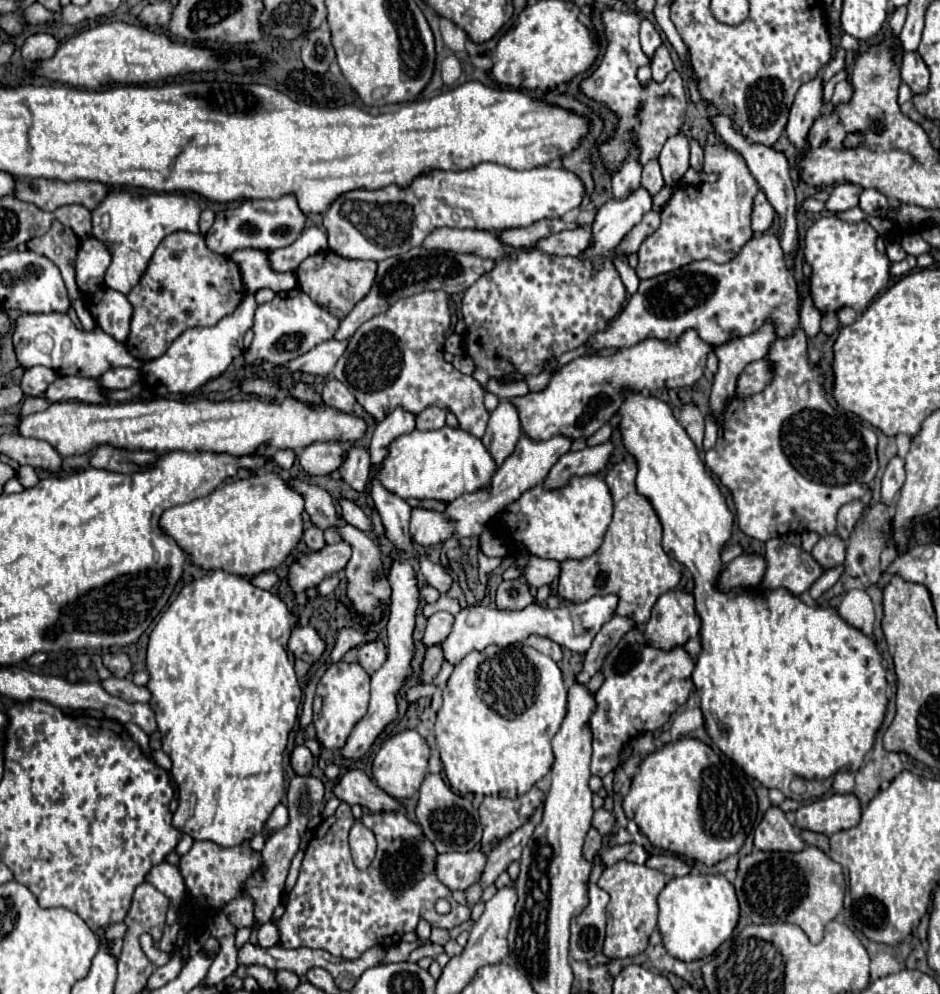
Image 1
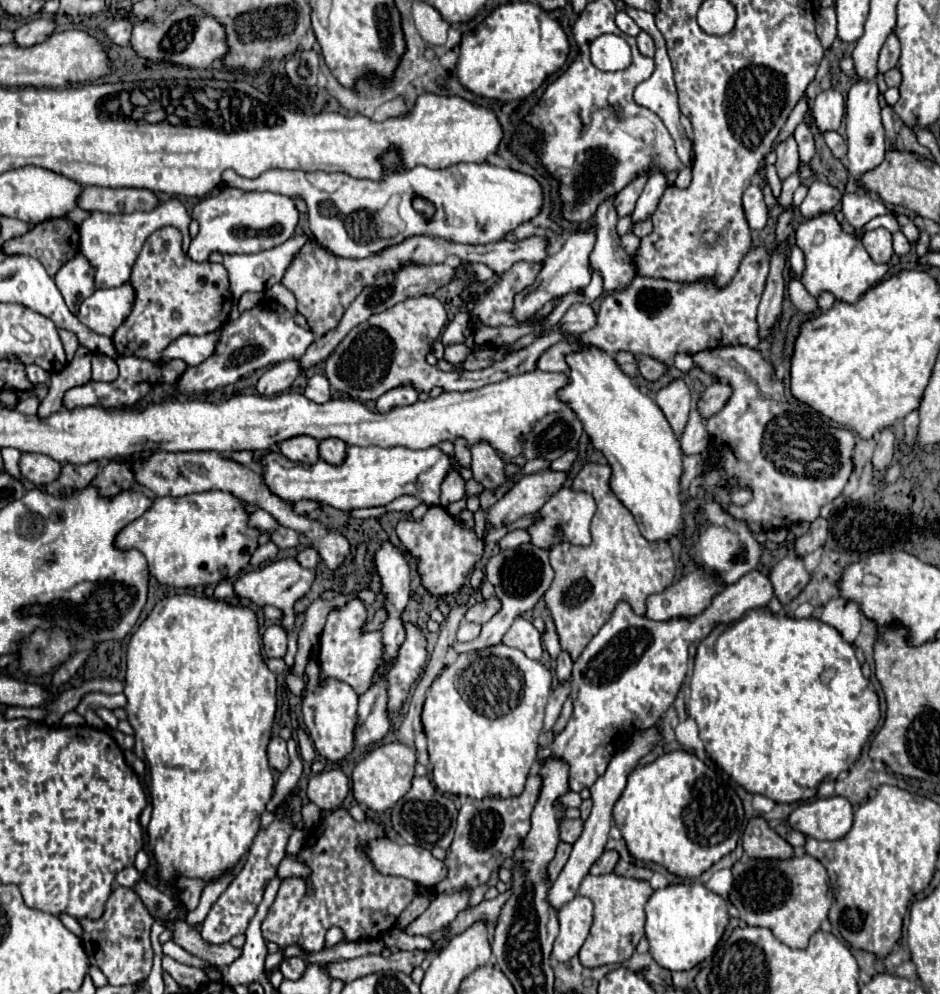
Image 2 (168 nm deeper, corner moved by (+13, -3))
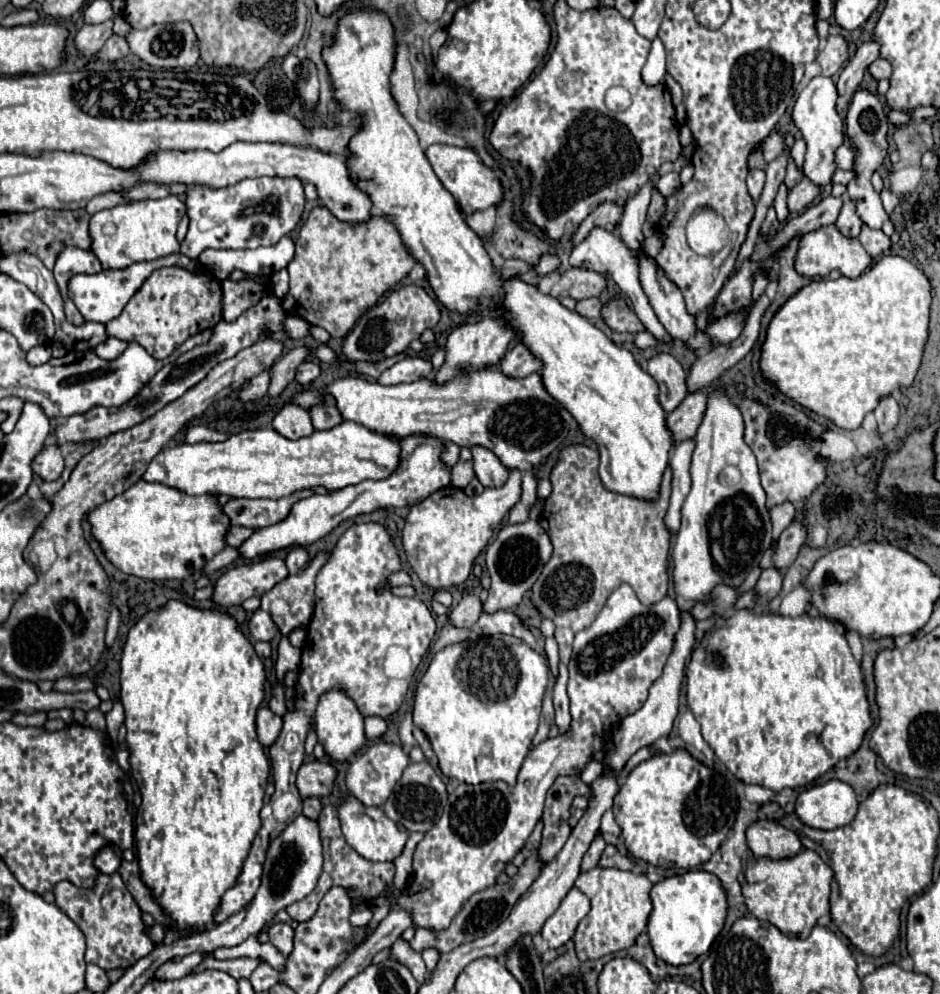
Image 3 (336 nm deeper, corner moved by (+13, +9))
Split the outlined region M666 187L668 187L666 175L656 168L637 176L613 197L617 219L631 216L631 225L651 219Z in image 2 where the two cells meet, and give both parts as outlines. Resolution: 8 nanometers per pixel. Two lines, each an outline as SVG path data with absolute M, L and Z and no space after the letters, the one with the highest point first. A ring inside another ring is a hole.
M656 168L650 170L646 185L638 197L632 212L631 225L651 219L652 213L654 213L658 203L660 203L660 197L666 191L666 187L668 187L666 175L659 172Z
M649 173L637 176L633 182L630 182L628 186L621 189L621 191L616 194L616 197L613 197L613 205L615 205L617 219L632 215L638 197L643 191L648 177Z

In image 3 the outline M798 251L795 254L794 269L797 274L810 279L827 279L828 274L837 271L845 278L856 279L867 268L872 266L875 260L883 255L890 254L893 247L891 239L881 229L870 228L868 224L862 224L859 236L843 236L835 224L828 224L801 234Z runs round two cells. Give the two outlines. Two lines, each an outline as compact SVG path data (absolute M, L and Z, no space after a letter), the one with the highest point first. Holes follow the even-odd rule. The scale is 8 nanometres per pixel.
M862 224L857 238L864 246L866 252L872 256L872 259L877 260L883 255L890 254L893 250L889 236L886 236L881 229L870 228L868 224Z
M828 224L801 234L798 251L795 254L794 269L797 274L810 279L827 279L828 274L837 271L845 278L856 279L867 268L872 266L875 259L866 252L857 237L843 236L835 224Z

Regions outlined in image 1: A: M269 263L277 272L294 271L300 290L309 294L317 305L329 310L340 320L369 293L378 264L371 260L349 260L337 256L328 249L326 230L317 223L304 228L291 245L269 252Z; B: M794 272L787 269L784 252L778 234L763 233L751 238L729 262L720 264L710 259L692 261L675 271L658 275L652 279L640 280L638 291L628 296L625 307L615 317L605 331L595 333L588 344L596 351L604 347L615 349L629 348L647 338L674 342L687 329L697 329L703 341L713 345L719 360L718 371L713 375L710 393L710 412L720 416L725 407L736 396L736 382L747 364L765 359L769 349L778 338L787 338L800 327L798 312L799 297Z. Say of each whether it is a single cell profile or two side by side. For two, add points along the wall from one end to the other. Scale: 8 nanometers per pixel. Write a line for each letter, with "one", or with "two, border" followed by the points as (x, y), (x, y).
A: two, border (327, 248), (311, 254), (294, 272)
B: two, border (777, 338), (772, 321), (767, 319), (751, 332), (729, 338), (716, 348)

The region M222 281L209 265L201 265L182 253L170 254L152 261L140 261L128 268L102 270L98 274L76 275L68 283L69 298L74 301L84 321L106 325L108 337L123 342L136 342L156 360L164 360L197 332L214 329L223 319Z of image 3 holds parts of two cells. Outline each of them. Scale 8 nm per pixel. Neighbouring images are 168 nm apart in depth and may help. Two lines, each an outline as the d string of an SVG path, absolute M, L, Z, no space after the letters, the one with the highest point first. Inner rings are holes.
M182 253L170 254L152 261L140 261L131 264L128 268L102 270L98 274L76 275L68 283L69 298L74 301L84 321L98 322L106 325L122 314L124 307L136 295L144 281L154 270L162 267L180 266L185 269L198 270L201 264L197 260L191 260Z
M209 265L198 270L180 266L157 268L132 296L120 316L106 324L108 337L123 342L136 342L156 360L164 360L197 332L214 329L223 319L222 281Z

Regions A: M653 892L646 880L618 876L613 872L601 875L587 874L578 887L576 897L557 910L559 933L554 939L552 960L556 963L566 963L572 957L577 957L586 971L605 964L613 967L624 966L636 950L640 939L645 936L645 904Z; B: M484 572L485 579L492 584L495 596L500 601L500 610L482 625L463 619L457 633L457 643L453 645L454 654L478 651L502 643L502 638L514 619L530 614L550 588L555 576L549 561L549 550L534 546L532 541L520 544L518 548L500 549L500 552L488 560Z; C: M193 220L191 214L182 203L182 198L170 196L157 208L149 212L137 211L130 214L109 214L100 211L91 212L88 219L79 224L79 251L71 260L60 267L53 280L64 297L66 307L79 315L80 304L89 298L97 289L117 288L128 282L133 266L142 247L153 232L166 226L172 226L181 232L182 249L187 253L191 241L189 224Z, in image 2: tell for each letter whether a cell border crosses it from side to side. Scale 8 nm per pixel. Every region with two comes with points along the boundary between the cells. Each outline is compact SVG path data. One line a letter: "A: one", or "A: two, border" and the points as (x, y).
A: two, border (577, 895), (584, 895), (592, 903), (591, 926), (576, 954), (577, 956)
B: two, border (481, 625), (480, 632), (476, 637), (468, 642), (457, 643)
C: two, border (78, 252), (86, 258), (93, 269), (96, 289)

